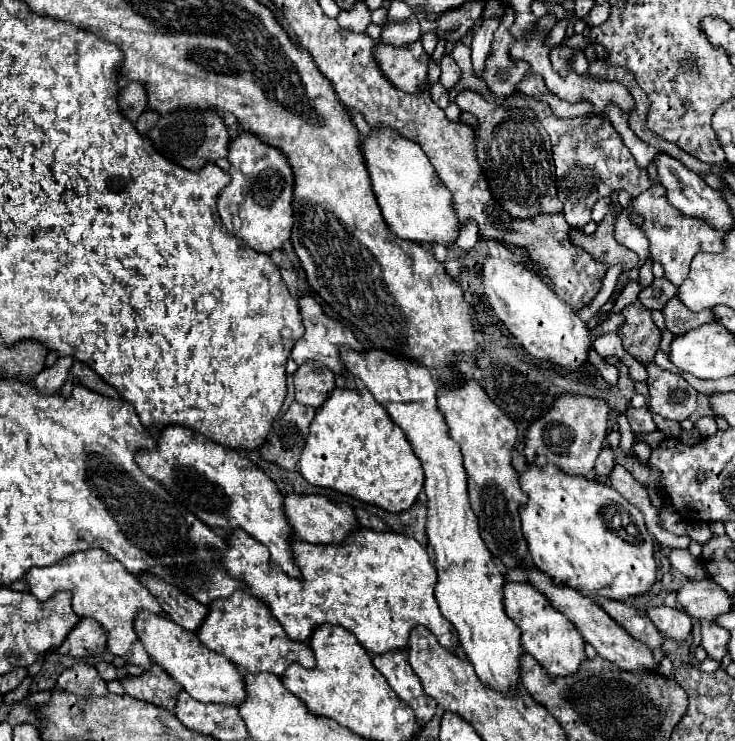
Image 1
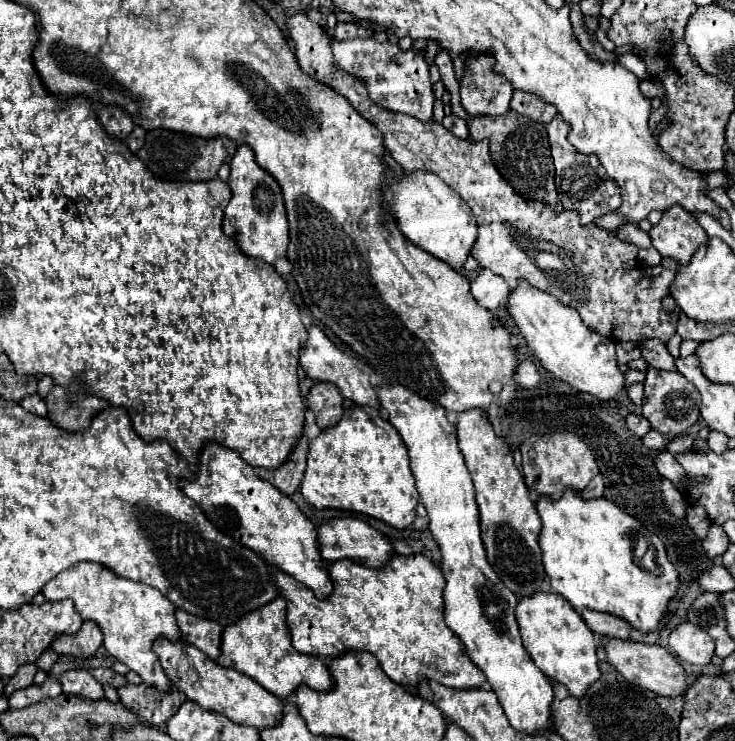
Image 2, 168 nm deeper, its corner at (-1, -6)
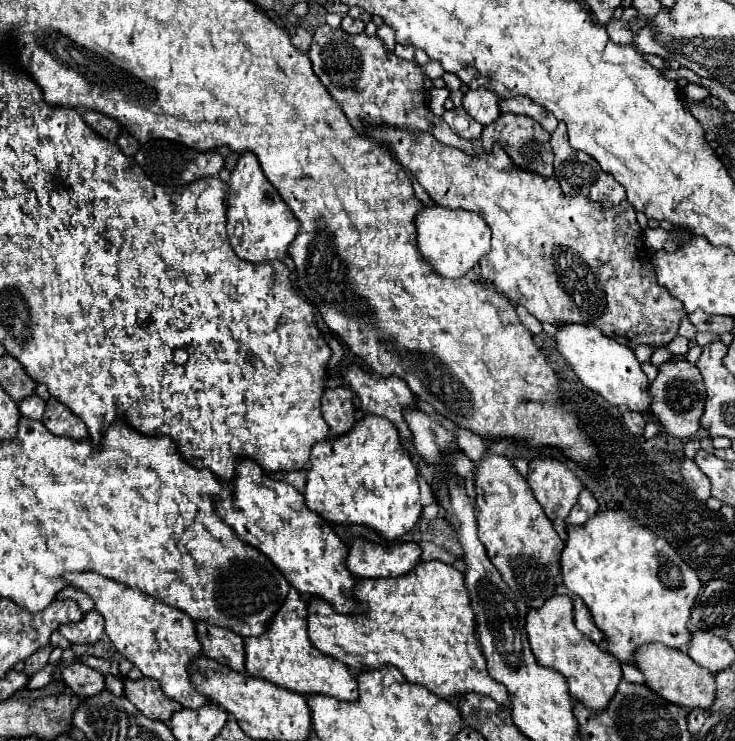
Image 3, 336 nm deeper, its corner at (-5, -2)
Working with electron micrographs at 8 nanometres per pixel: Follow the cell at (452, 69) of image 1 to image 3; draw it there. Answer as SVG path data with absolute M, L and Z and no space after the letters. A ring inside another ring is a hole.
M468 91L464 95L462 101L466 113L476 119L478 123L482 123L484 127L494 123L496 117L500 115L498 111L498 95L490 93L490 91Z

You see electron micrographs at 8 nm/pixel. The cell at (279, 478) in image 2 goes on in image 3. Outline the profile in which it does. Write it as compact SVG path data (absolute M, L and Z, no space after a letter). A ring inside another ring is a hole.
M290 471L290 473L278 473L278 479L290 483L292 487L296 487L298 491L304 491L304 483L306 483L306 471Z

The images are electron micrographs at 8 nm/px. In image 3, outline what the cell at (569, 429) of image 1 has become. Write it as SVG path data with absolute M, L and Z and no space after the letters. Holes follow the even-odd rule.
M554 459L530 461L530 475L526 477L536 501L542 505L550 521L562 521L576 505L582 491L580 479Z

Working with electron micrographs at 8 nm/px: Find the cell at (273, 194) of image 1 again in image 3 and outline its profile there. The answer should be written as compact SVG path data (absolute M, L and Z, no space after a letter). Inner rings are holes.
M244 153L240 157L236 169L232 171L232 177L230 177L228 169L222 169L218 177L224 183L228 183L228 179L230 179L230 183L228 183L230 185L230 197L228 197L228 239L230 239L232 249L236 251L236 255L240 259L244 259L244 261L250 261L250 263L264 263L264 261L284 259L286 251L288 251L288 245L292 243L292 239L298 233L298 219L290 211L290 207L282 201L280 193L274 189L274 185L266 179L258 159L252 153Z

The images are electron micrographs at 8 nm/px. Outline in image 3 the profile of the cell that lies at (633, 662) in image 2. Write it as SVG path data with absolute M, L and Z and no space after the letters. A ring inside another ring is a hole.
M650 643L638 649L636 665L644 673L646 685L654 693L658 693L662 699L670 703L678 703L678 707L684 707L684 709L710 709L712 707L714 695L716 695L714 675L706 671L704 667L696 665L686 653L674 651L660 643Z

